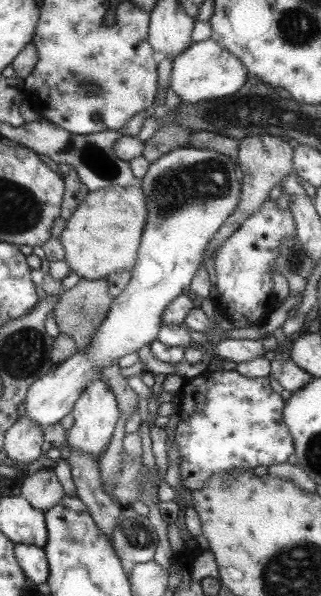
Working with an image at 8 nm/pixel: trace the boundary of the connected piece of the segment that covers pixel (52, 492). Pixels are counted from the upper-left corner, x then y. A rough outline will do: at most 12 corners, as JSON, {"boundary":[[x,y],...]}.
{"boundary":[[52,467],[19,479],[17,493],[39,510],[64,497]]}

